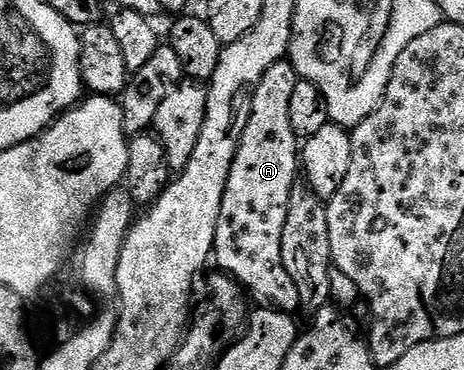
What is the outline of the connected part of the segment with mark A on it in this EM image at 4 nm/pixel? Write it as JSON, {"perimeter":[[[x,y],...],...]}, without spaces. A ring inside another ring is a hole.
{"perimeter":[[[283,60],[272,64],[272,68],[268,68],[268,72],[260,76],[260,84],[252,91],[248,128],[244,128],[244,136],[240,136],[236,160],[224,188],[224,200],[220,216],[216,220],[212,255],[213,261],[218,261],[218,268],[238,282],[253,301],[255,298],[263,307],[287,312],[297,311],[302,306],[297,285],[282,263],[281,256],[284,220],[288,220],[288,200],[292,196],[294,183],[300,178],[300,140],[292,132],[292,119],[288,117],[292,91],[296,89],[299,80],[294,66],[288,60]]]}

